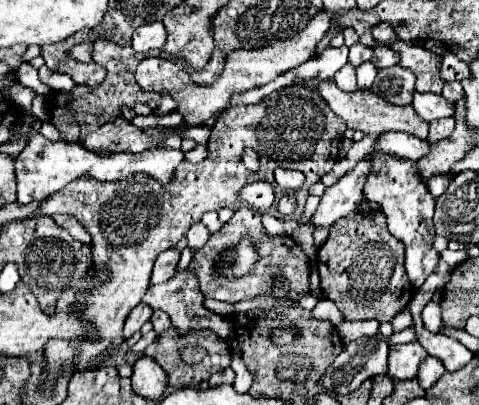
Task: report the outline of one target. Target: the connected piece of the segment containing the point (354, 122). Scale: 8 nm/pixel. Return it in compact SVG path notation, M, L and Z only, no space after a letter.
M320 77L302 79L298 83L308 87L310 91L316 91L328 103L328 107L338 117L342 117L346 121L346 125L350 129L360 129L364 133L376 133L376 135L378 133L386 133L386 131L406 131L406 133L418 135L420 139L426 139L426 135L428 135L428 123L418 119L410 105L408 107L396 107L396 105L388 103L384 97L376 95L374 91L370 91L370 89L356 89L356 91L348 93L348 91L342 91L332 79L320 79Z

